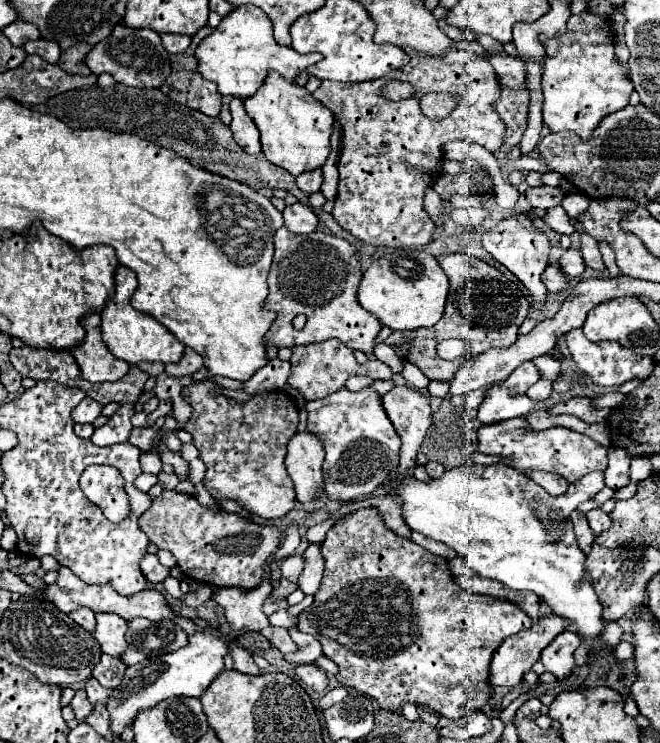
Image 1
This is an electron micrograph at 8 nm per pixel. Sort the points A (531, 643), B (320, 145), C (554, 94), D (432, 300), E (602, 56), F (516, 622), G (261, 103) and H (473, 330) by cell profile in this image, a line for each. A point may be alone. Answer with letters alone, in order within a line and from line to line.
A
B G
C E
D
F
H

